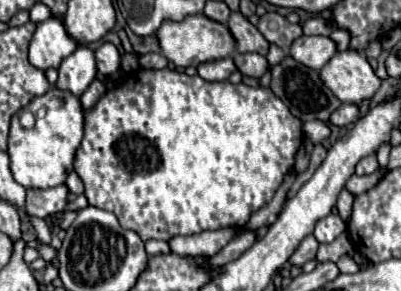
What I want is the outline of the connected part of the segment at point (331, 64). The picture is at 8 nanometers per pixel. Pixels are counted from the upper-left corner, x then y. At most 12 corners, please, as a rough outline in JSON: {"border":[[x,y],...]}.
{"border":[[338,51],[320,71],[342,103],[372,99],[382,85],[358,51]]}

